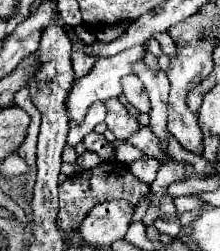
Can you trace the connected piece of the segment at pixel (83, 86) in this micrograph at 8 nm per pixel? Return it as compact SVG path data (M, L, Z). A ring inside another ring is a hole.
M133 46L113 58L99 58L87 76L75 80L65 100L69 124L81 122L93 102L117 98L121 94L121 78L133 72L131 64L141 60L143 54L143 46Z

